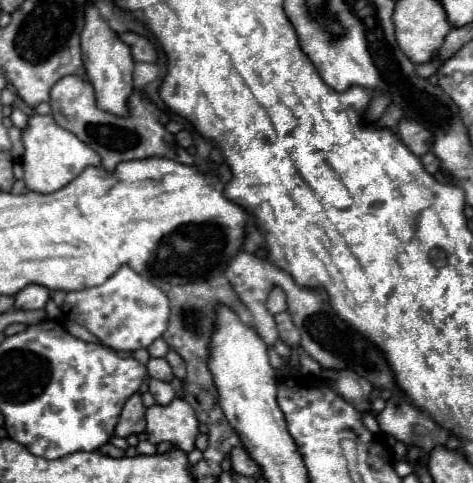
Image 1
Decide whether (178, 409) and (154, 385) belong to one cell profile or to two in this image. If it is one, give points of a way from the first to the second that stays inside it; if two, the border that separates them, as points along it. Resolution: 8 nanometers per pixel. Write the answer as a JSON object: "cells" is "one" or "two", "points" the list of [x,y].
{"cells":"two","points":[[156,403],[166,406],[167,404],[170,404],[176,397],[178,397]]}

